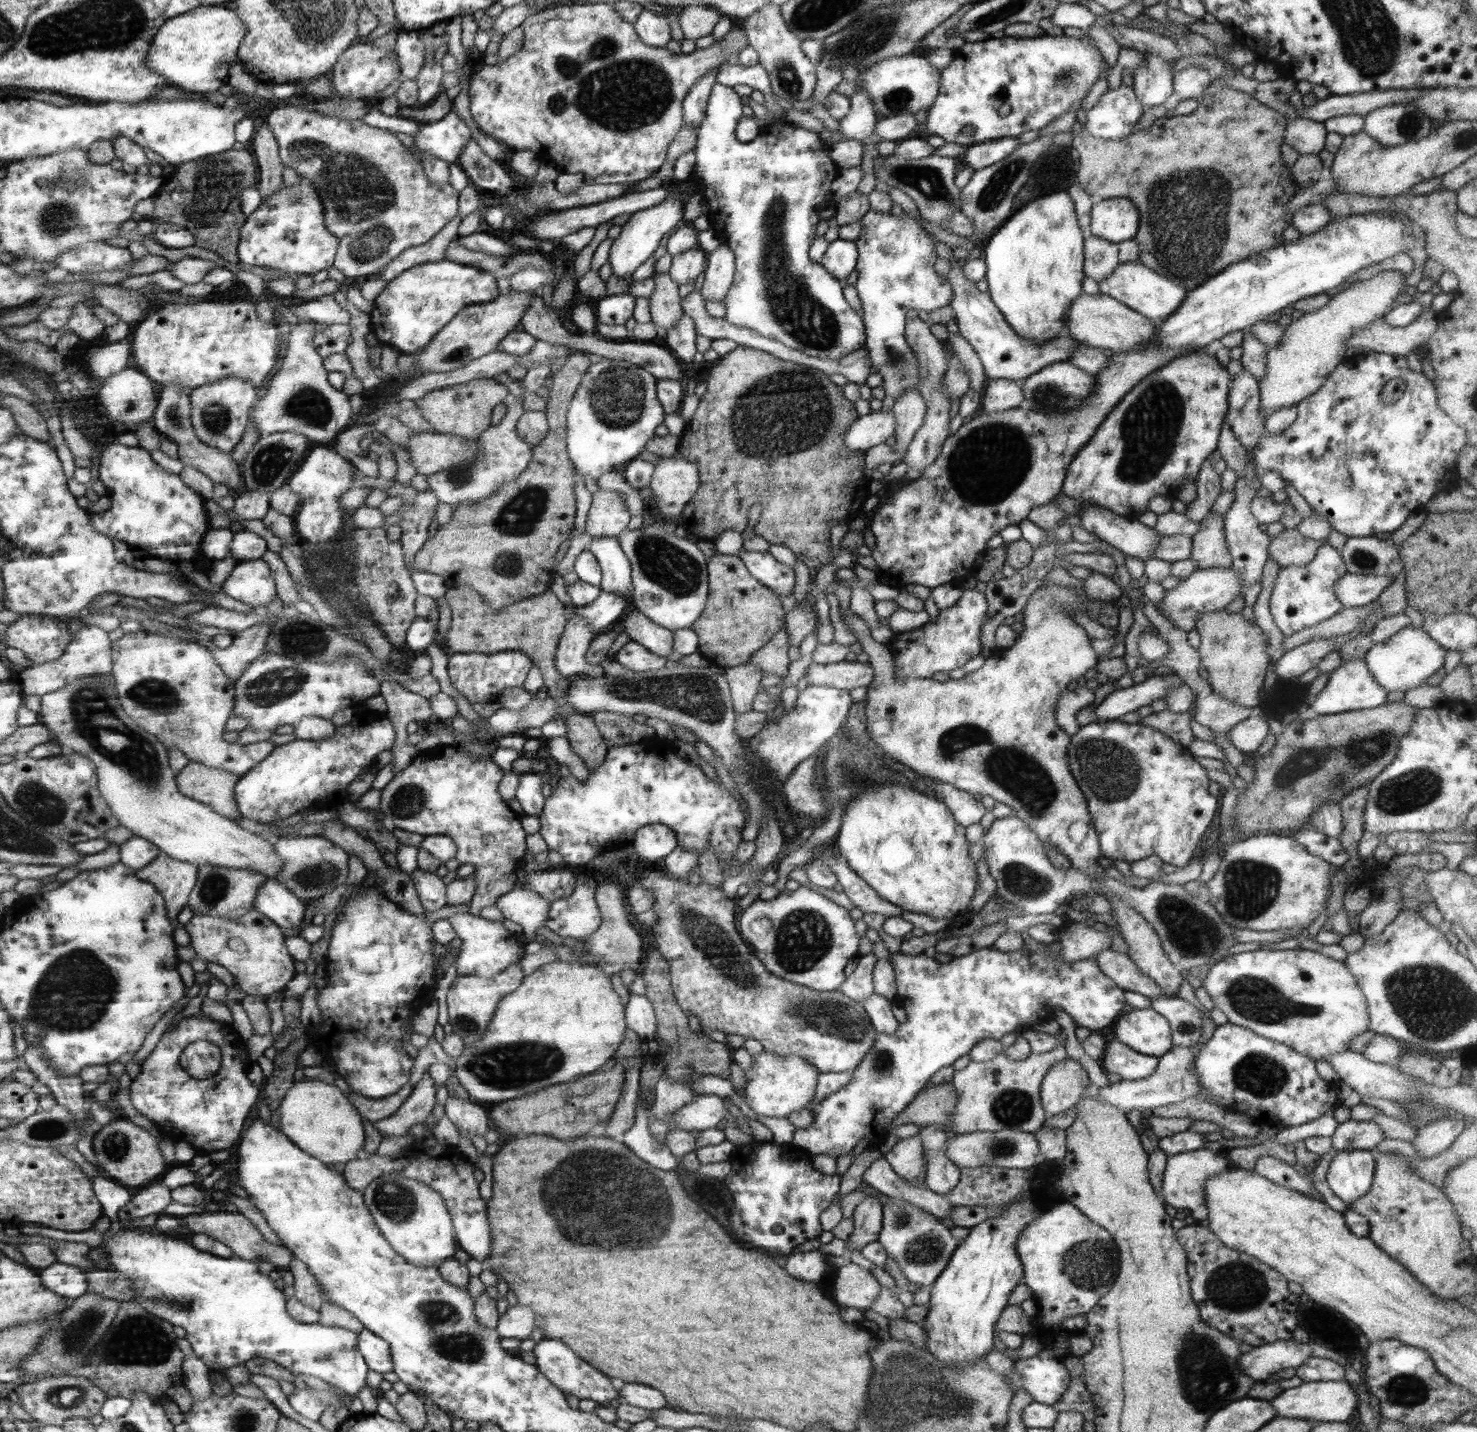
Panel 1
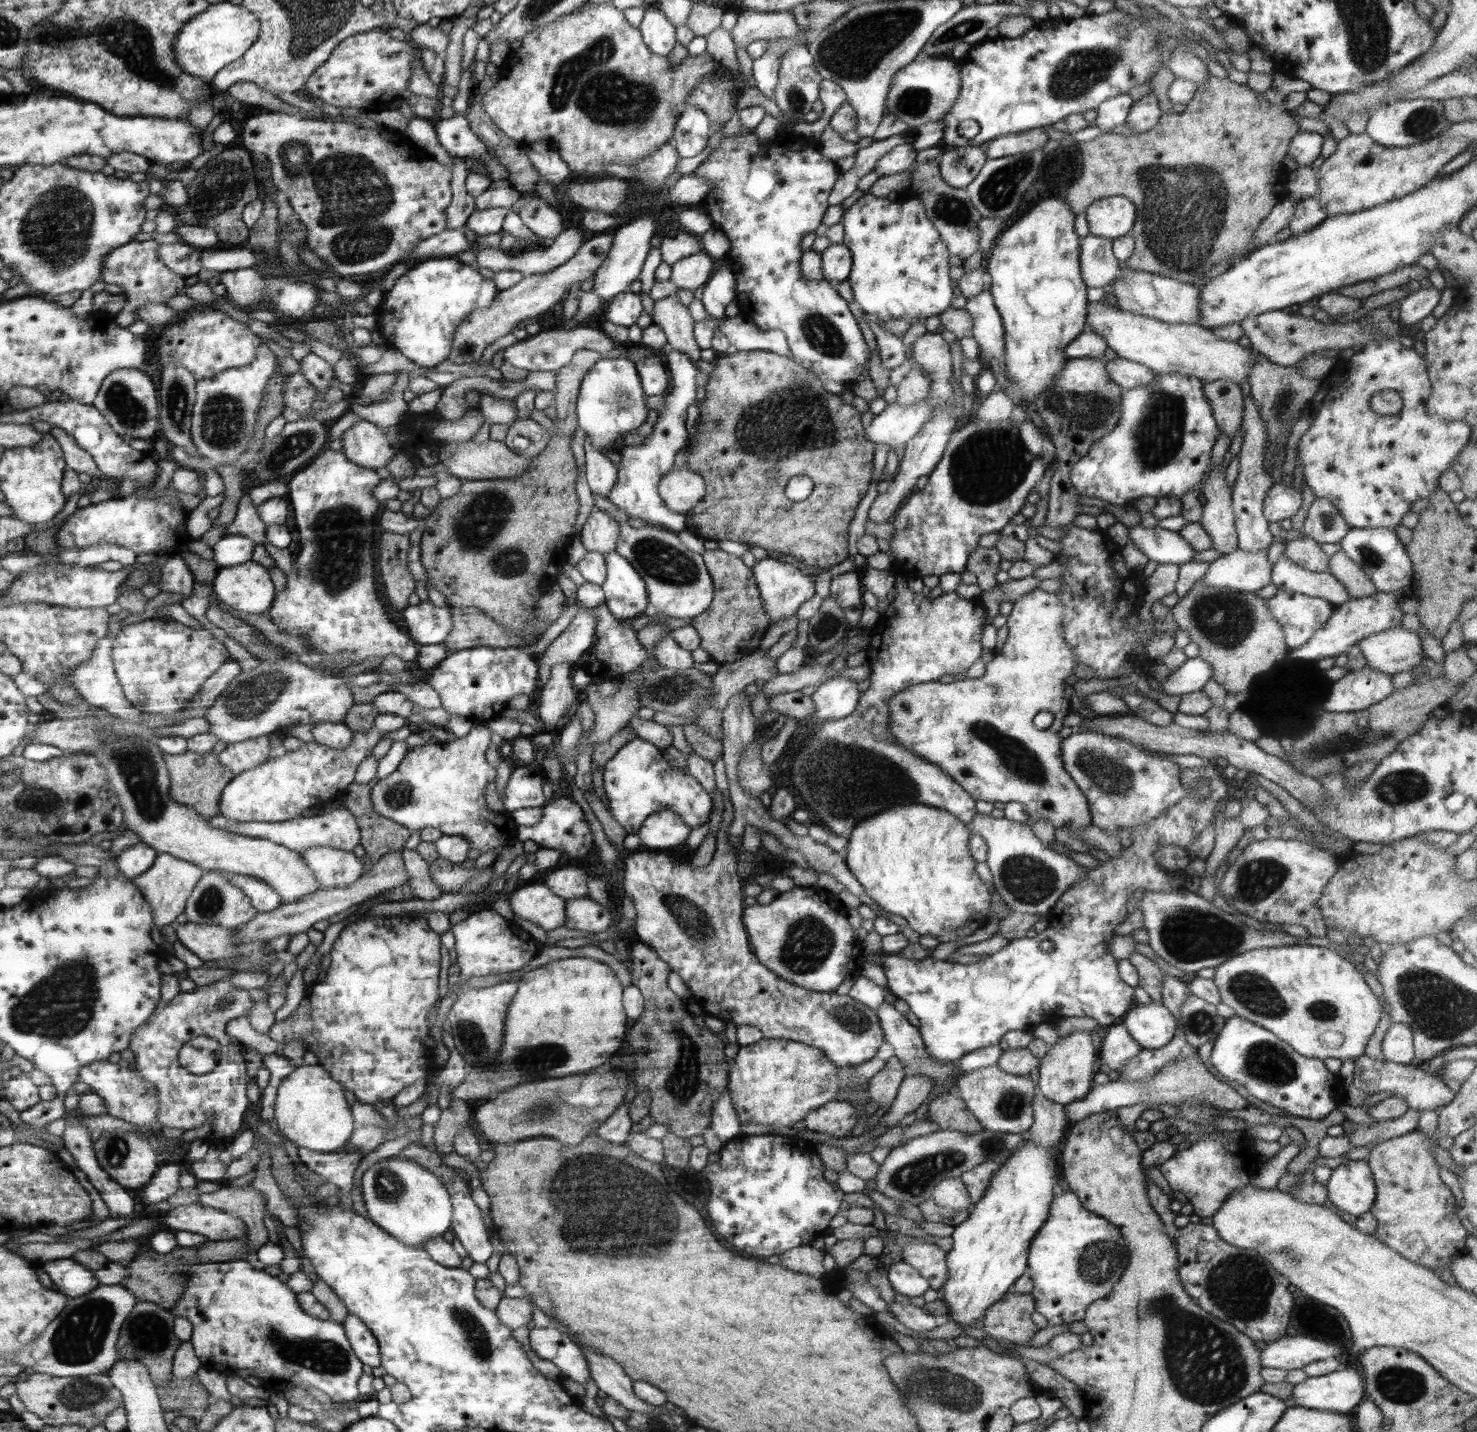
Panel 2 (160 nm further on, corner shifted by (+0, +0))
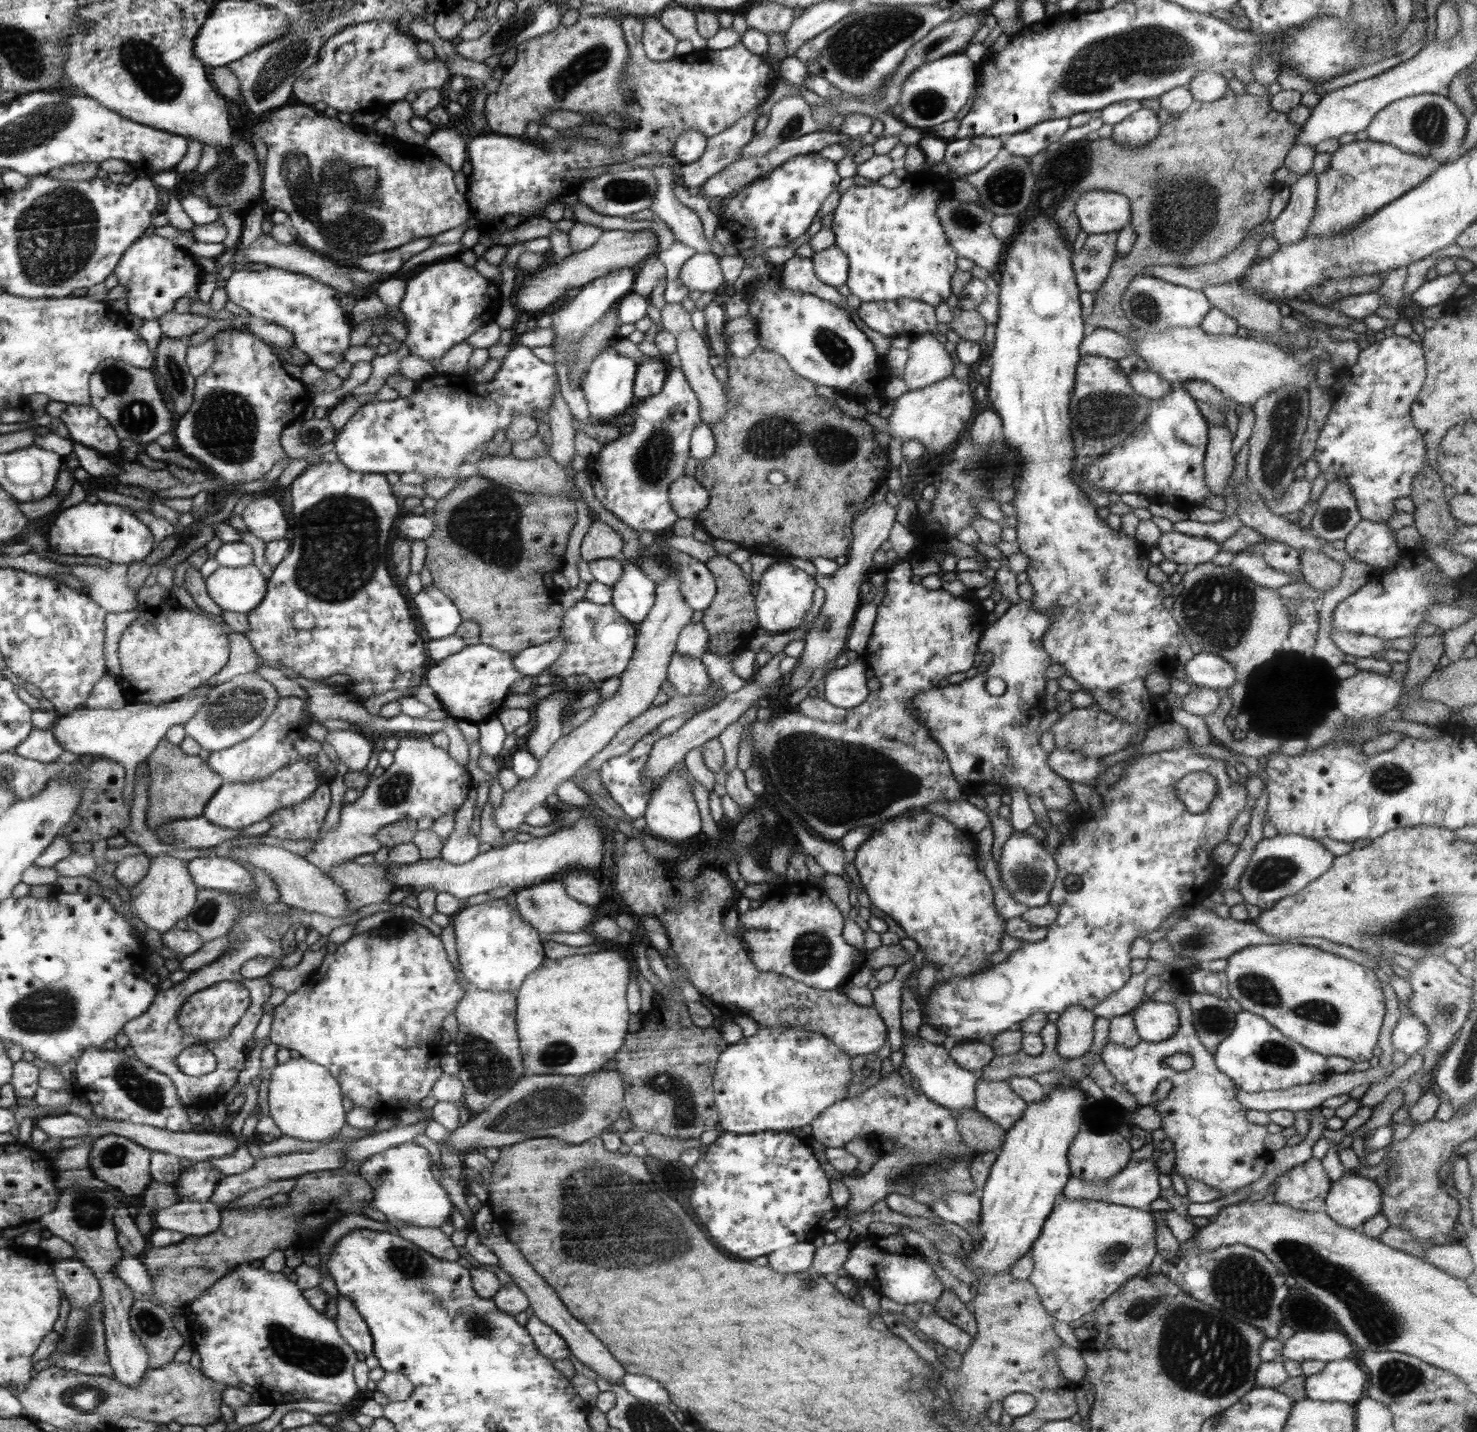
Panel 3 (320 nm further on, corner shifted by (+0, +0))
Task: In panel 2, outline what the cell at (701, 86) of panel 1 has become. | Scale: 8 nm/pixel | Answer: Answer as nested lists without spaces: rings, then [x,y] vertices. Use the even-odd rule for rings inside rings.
[[[690,106],[681,110],[680,116],[672,141],[680,158],[692,158],[704,151],[708,139],[717,130],[704,109],[699,106]]]

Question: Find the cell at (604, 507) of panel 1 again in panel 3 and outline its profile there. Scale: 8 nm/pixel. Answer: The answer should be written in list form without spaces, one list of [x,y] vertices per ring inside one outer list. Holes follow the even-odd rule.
[[[592,521],[581,543],[581,558],[590,562],[596,559],[616,559],[623,552],[623,538],[609,524]]]

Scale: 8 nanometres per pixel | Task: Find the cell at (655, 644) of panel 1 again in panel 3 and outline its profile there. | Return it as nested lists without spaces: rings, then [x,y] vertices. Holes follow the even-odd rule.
[[[674,652],[668,669],[668,681],[676,687],[679,696],[706,693],[712,685],[708,672],[700,659],[682,657]]]

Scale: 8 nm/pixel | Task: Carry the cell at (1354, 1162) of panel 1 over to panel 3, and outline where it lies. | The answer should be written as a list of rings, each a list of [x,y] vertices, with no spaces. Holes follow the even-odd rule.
[[[1348,1174],[1332,1182],[1325,1198],[1325,1213],[1344,1228],[1359,1230],[1382,1208],[1382,1191],[1376,1181]]]

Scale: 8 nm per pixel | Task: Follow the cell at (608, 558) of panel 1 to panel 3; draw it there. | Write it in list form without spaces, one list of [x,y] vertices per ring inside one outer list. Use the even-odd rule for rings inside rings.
[[[621,558],[624,572],[612,587],[612,604],[621,616],[637,626],[646,619],[655,603],[657,584],[636,564]]]

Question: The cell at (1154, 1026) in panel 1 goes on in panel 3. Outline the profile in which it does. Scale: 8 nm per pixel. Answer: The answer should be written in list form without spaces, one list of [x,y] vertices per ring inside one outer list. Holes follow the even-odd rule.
[[[1146,999],[1132,1014],[1136,1030],[1146,1042],[1168,1040],[1179,1029],[1179,1012],[1172,1003]]]

